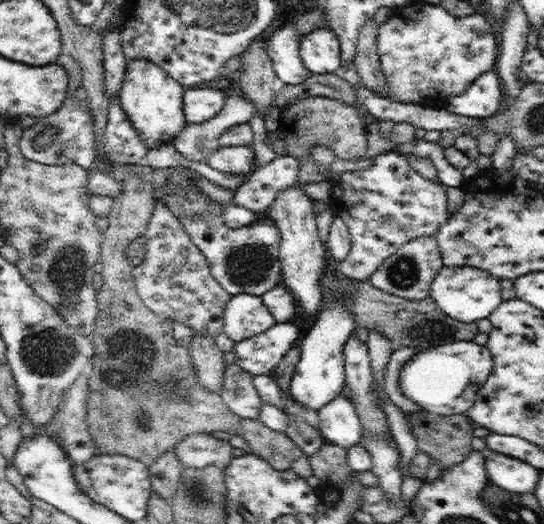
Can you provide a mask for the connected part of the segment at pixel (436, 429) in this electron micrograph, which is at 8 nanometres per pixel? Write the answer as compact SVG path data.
M423 409L418 412L407 413L407 420L409 420L409 426L417 438L418 452L429 454L432 464L441 466L441 472L462 464L463 460L473 450L471 439L474 437L474 424L466 413L441 416Z

